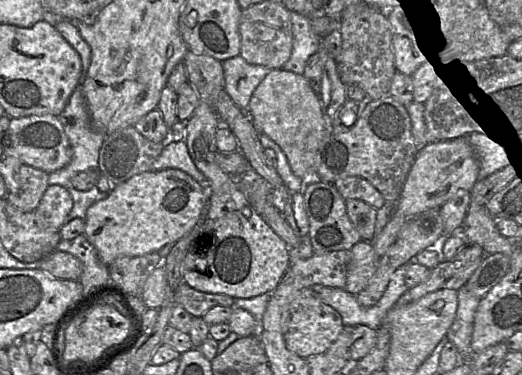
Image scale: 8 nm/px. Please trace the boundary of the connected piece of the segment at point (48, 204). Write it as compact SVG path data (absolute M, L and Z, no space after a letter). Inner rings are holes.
M49 184L35 209L38 225L46 230L60 230L73 206L73 199L67 188Z

